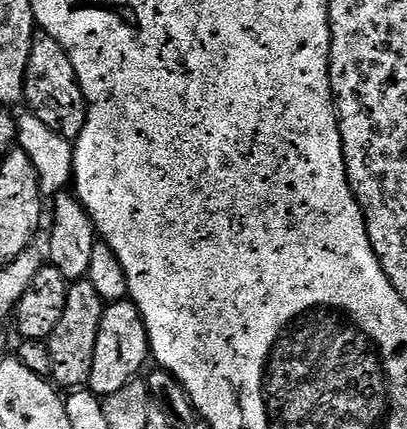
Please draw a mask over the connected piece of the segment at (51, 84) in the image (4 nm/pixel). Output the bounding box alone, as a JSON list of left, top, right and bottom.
[25,33,87,140]

